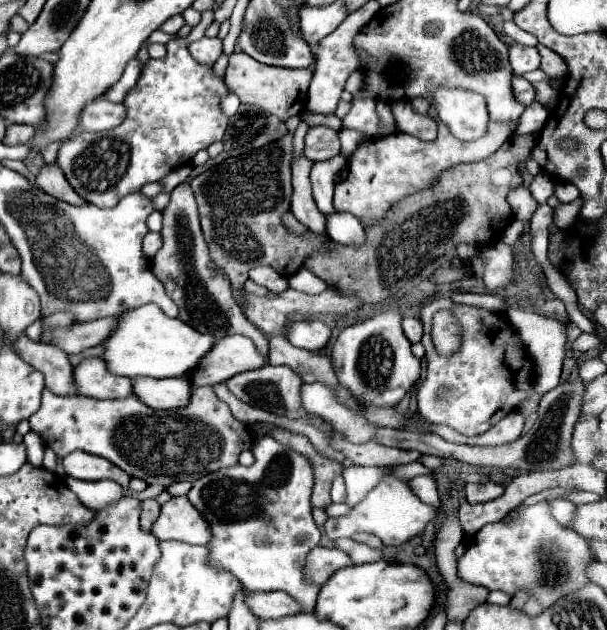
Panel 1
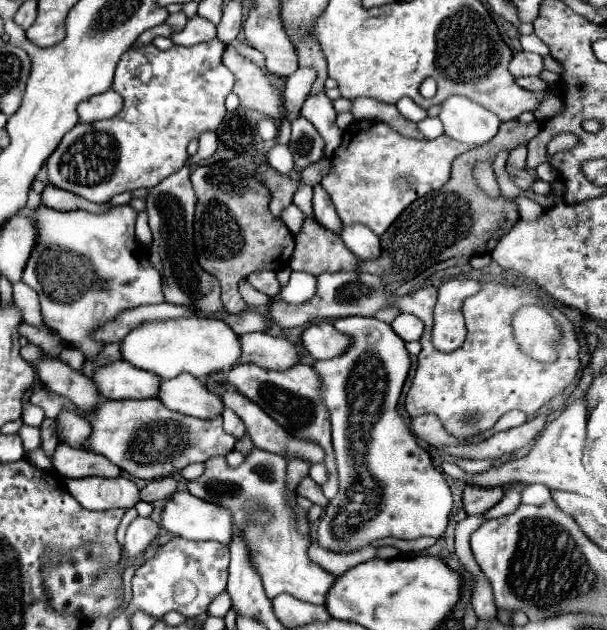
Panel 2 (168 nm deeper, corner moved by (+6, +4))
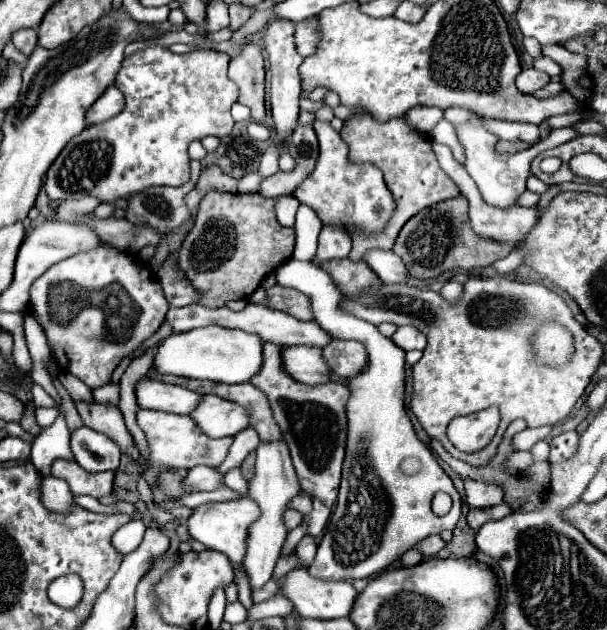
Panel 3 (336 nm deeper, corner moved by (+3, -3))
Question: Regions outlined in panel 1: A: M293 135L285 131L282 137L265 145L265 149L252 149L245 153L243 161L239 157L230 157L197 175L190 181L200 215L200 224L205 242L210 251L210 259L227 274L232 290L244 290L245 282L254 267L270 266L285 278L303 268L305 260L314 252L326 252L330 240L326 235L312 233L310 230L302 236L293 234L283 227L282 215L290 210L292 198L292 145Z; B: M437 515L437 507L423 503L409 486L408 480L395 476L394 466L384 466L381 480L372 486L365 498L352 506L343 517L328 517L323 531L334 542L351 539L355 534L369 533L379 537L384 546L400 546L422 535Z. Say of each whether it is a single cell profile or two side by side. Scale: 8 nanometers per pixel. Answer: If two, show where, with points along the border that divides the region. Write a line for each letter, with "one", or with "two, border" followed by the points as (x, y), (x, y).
A: one
B: one

